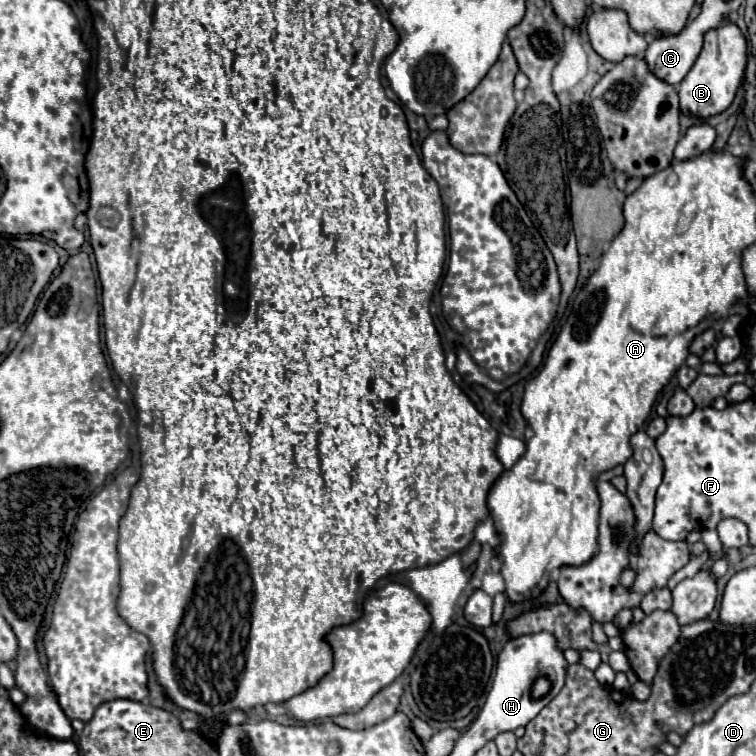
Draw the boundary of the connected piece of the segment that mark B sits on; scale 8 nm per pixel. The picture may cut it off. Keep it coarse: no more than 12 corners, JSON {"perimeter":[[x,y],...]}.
{"perimeter":[[726,23],[704,35],[678,85],[682,113],[730,107],[746,69],[746,39]]}

